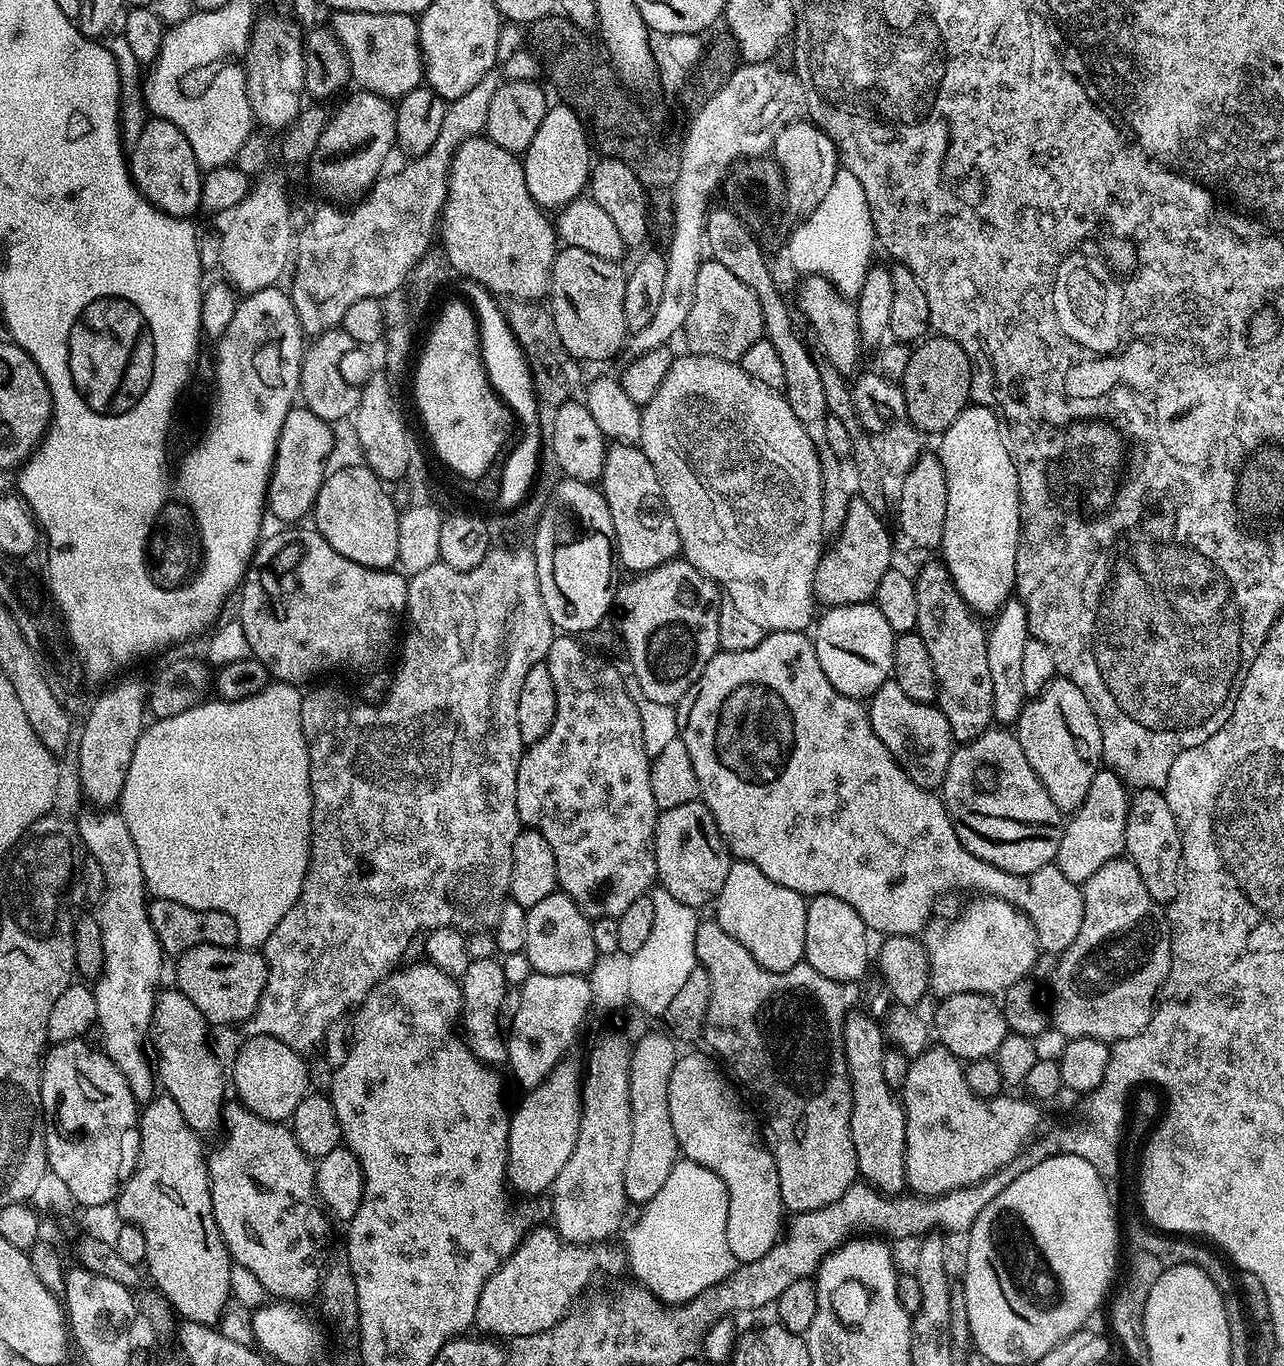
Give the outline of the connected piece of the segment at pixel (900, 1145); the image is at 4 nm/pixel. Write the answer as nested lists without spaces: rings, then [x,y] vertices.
[[[859,1010],[849,1012],[844,1020],[844,1053],[852,1083],[850,1138],[854,1142],[859,1179],[885,1194],[900,1194],[906,1188],[906,1118],[901,1097],[887,1084],[882,1070],[886,1051],[883,1035],[885,1033],[881,1025],[876,1025],[866,1013]]]

